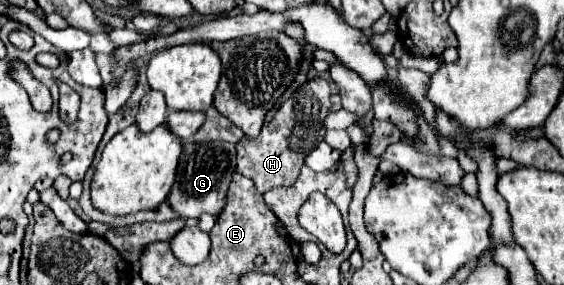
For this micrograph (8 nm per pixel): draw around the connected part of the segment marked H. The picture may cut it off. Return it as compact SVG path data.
M314 78L302 84L286 102L282 102L274 118L262 126L256 138L244 136L236 144L236 172L248 176L260 192L276 186L292 186L300 174L300 168L304 166L304 156L324 140L324 118L328 116L330 106L330 86L324 78Z

